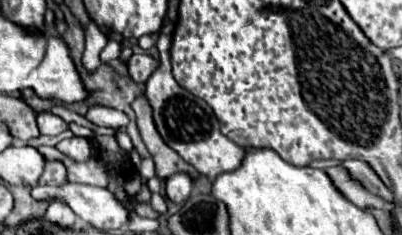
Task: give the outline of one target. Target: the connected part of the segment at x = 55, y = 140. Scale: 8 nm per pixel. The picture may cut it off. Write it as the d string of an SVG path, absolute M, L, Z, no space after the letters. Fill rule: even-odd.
M67 129L67 132L63 132L59 136L39 136L37 140L31 140L29 144L31 146L57 146L63 138L69 138L69 136L73 136L73 134L71 134L70 129Z

